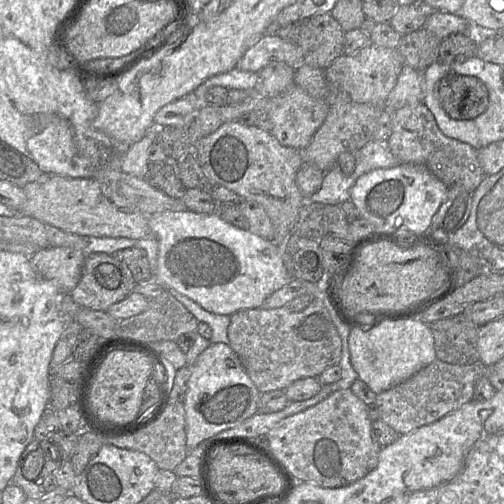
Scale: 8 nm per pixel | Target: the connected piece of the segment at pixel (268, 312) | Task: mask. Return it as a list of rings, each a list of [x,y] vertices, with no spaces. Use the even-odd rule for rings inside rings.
[[[313,300],[300,312],[291,312],[285,306],[238,311],[230,316],[228,339],[260,393],[285,390],[298,379],[318,378],[325,369],[339,365],[341,360],[341,338],[319,300]]]

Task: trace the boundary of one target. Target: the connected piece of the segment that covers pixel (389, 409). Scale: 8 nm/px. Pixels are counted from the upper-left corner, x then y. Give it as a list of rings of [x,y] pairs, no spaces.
[[[436,359],[407,381],[376,396],[375,404],[380,411],[379,420],[399,435],[432,424],[474,400],[475,386],[479,379],[486,375],[487,368],[480,361],[470,365],[456,365]]]

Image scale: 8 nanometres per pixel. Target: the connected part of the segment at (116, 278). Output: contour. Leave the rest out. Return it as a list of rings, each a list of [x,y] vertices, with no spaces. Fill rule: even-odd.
[[[86,252],[81,279],[72,291],[71,298],[79,307],[106,312],[110,306],[125,299],[134,289],[135,281],[125,263],[103,252]]]

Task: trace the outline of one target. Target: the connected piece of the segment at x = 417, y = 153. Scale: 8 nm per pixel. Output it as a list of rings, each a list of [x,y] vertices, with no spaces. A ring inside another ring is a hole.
[[[423,102],[392,111],[392,133],[387,140],[391,153],[400,163],[425,166],[449,186],[461,185],[473,193],[485,177],[478,160],[478,150],[445,136]]]

